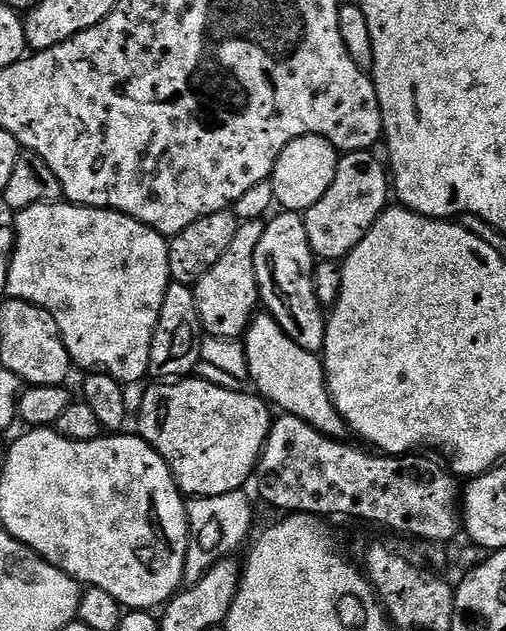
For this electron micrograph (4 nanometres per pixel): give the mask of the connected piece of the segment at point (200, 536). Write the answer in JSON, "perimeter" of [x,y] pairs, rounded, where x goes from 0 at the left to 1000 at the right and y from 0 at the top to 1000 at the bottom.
{"perimeter":[[[472,777],[462,781],[439,781],[439,788],[379,791],[370,799],[377,859],[372,864],[364,903],[366,926],[391,922],[419,900],[423,880],[417,880],[395,861],[405,861],[411,867],[435,867],[433,878],[443,883],[466,876],[466,872],[480,864],[482,853],[498,835],[498,797],[482,783],[480,777]]]}

